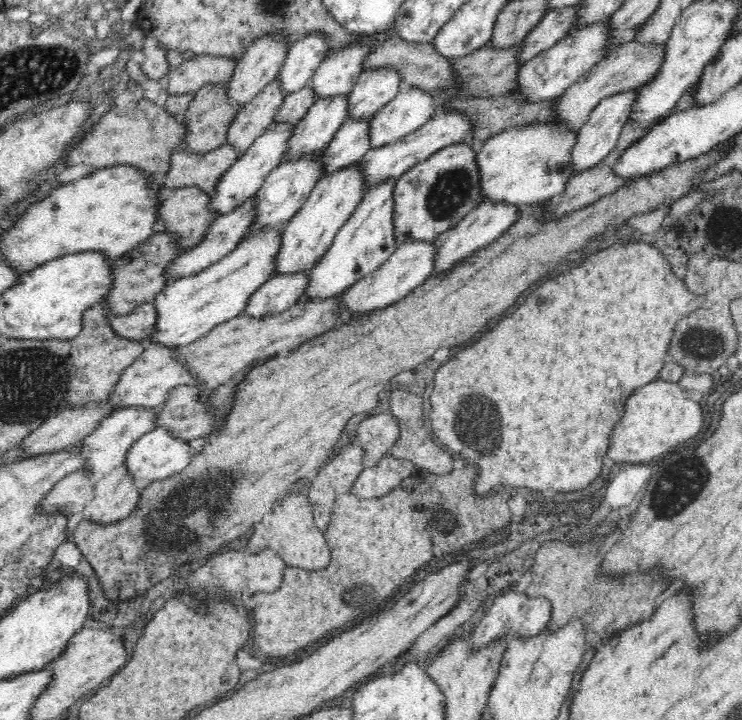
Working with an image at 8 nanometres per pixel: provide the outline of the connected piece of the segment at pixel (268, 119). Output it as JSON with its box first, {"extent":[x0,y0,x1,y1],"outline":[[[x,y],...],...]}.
{"extent":[225,79,285,155],"outline":[[[277,79],[267,84],[256,98],[237,110],[237,114],[229,123],[225,144],[243,155],[250,145],[264,134],[264,130],[273,123],[285,96]]]}

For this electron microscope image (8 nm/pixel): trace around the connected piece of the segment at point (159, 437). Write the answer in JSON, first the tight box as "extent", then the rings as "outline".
{"extent":[124,428,192,490],"outline":[[[156,428],[147,432],[129,448],[124,462],[126,474],[133,478],[134,485],[137,488],[143,490],[154,485],[155,482],[161,483],[182,473],[192,462],[190,450],[188,442],[173,438],[164,429]]]}

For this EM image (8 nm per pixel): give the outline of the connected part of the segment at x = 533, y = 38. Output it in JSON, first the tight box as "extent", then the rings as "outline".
{"extent":[517,5,580,64],"outline":[[[580,5],[562,10],[546,11],[546,14],[541,18],[542,20],[521,43],[517,62],[523,64],[566,38],[570,28],[576,22],[578,9],[580,9]]]}

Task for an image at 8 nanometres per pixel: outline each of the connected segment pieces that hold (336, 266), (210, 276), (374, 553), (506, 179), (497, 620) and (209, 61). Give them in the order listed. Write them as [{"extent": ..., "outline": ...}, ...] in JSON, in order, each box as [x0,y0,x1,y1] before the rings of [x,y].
[{"extent":[297,178,396,304],"outline":[[[396,178],[376,185],[370,192],[365,192],[360,204],[352,216],[340,227],[334,237],[332,246],[324,253],[315,266],[308,272],[309,279],[302,290],[297,304],[310,304],[311,301],[326,301],[343,293],[363,276],[379,269],[388,257],[395,253],[393,223],[393,183]]]},{"extent":[138,226,282,348],"outline":[[[278,226],[276,229],[269,228],[266,232],[260,232],[258,236],[243,240],[242,244],[238,245],[235,250],[232,250],[218,262],[212,263],[208,268],[201,270],[198,274],[168,282],[160,291],[157,291],[153,298],[153,308],[157,314],[153,330],[149,332],[146,338],[138,341],[144,345],[160,345],[161,348],[183,347],[204,336],[216,325],[242,314],[250,295],[258,290],[273,274],[273,256],[281,244],[281,231],[282,226]]]},{"extent":[250,485,432,656],"outline":[[[396,485],[388,494],[381,496],[382,498],[364,499],[348,492],[336,502],[330,526],[324,532],[332,552],[328,568],[314,572],[288,566],[284,570],[284,582],[276,592],[251,593],[255,603],[250,612],[254,620],[253,642],[262,652],[272,656],[286,656],[320,640],[330,630],[344,626],[344,622],[352,622],[356,614],[364,614],[364,610],[380,606],[380,602],[394,594],[394,590],[400,588],[402,582],[408,582],[410,576],[414,576],[416,570],[432,558],[432,542],[424,530],[428,515],[421,501],[406,492],[401,485]]]},{"extent":[475,122,578,205],"outline":[[[549,122],[524,124],[508,128],[486,140],[475,161],[481,178],[479,204],[518,205],[541,204],[560,196],[566,181],[573,175],[569,166],[569,152],[576,142],[578,130],[554,132]]]},{"extent":[471,590,552,647],"outline":[[[508,590],[508,592],[500,594],[500,596],[494,596],[492,606],[487,609],[484,616],[474,627],[476,632],[471,638],[471,641],[475,643],[476,647],[483,647],[485,643],[491,643],[494,639],[500,639],[502,635],[506,635],[507,640],[520,635],[521,632],[524,635],[535,635],[538,631],[547,627],[548,622],[550,622],[551,614],[552,603],[548,601],[548,598],[544,596],[530,596],[526,593],[522,594],[522,592],[520,592],[520,594],[516,594],[516,590]]]},{"extent":[168,55,237,95],"outline":[[[194,55],[190,60],[183,60],[177,67],[169,67],[168,92],[171,95],[181,95],[191,92],[193,95],[204,85],[222,83],[226,84],[232,76],[237,60],[228,57],[212,57],[207,55]]]}]

